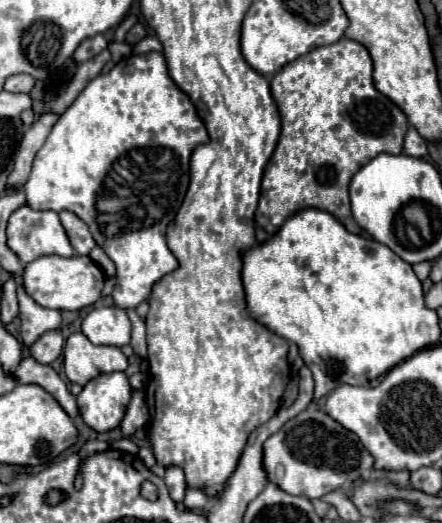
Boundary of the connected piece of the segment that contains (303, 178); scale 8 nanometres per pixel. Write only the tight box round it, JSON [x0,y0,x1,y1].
[256,39,408,235]

